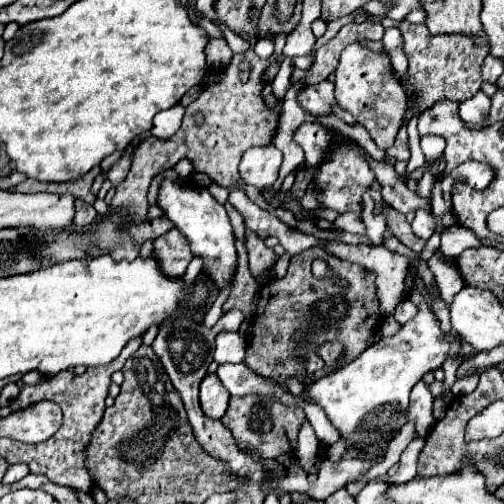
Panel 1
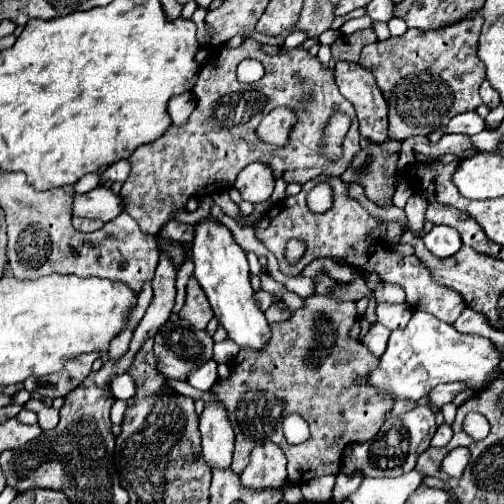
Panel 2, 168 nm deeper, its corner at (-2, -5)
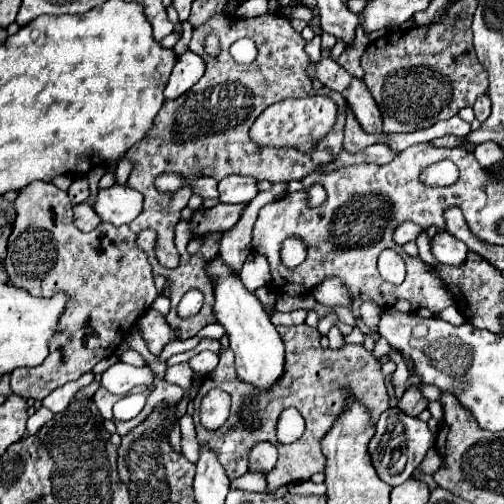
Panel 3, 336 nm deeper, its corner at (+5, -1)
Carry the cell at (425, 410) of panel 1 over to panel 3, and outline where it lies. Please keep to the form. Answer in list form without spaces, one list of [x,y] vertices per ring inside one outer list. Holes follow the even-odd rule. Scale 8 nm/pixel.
[[[392,407],[392,409],[388,409],[388,411],[380,417],[380,421],[378,421],[378,425],[376,425],[376,435],[374,435],[372,441],[368,443],[368,453],[370,453],[370,457],[372,457],[372,463],[374,463],[374,469],[376,469],[378,477],[380,477],[382,481],[386,481],[388,485],[396,487],[396,485],[404,483],[404,481],[412,475],[412,471],[418,467],[418,463],[422,461],[424,453],[426,453],[432,445],[434,445],[434,437],[432,437],[428,425],[426,425],[424,421],[420,421],[418,417],[404,415],[404,411],[400,411],[398,407]],[[402,453],[406,455],[406,465],[404,465],[402,471],[396,473],[396,461],[398,461],[398,457],[400,457]]]

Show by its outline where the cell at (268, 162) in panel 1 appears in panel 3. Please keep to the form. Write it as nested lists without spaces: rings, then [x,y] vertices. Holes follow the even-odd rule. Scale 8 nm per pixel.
[[[230,175],[218,183],[220,203],[250,203],[258,195],[256,179],[244,175]]]

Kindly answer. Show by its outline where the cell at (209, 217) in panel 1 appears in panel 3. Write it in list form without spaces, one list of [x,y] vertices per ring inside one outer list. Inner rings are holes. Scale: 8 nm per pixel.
[[[220,257],[206,263],[206,273],[214,285],[214,307],[212,315],[226,329],[230,339],[230,349],[236,355],[238,377],[260,389],[272,387],[284,371],[284,343],[272,325],[268,313],[264,311],[260,299],[242,285],[238,273],[234,273]]]

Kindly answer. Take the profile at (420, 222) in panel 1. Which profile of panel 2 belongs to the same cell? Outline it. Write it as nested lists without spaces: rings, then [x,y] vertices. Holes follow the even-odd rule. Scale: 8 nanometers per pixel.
[[[435,225],[425,237],[423,237],[427,249],[437,255],[439,259],[451,257],[461,249],[461,237],[455,229],[451,227],[443,227],[443,225]]]

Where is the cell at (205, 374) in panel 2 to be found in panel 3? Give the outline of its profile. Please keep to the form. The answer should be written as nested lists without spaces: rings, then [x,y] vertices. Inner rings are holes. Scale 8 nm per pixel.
[[[114,363],[102,373],[102,387],[114,395],[126,395],[136,385],[150,385],[154,381],[150,367],[134,367],[128,363]]]

